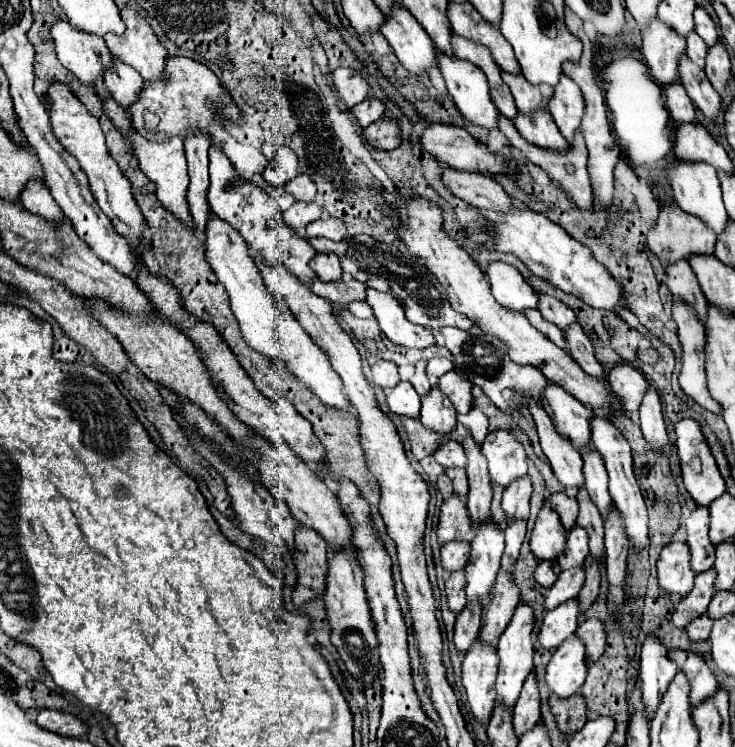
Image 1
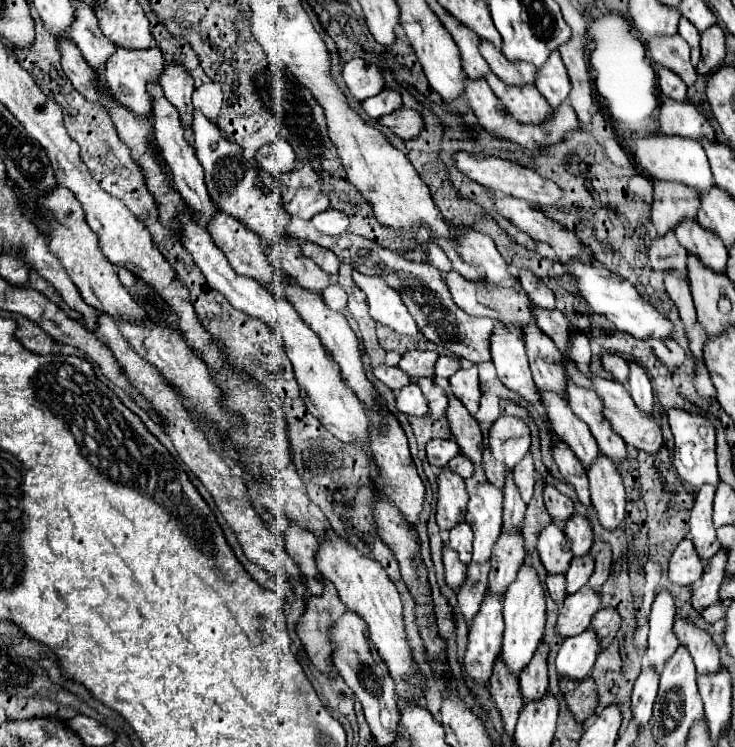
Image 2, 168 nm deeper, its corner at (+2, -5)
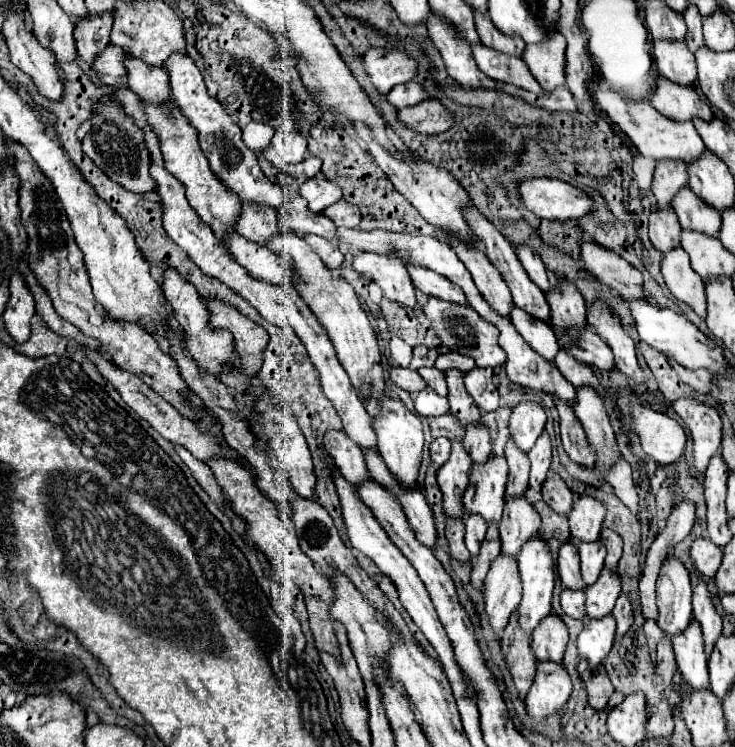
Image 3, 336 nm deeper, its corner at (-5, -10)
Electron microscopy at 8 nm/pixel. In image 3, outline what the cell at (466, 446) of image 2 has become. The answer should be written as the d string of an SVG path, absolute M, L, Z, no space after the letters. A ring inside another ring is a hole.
M450 369L446 371L446 381L448 381L448 401L450 401L450 411L452 415L462 423L462 425L470 425L470 423L478 423L480 421L480 409L478 405L470 399L468 391L464 391L464 383L462 383L464 373Z

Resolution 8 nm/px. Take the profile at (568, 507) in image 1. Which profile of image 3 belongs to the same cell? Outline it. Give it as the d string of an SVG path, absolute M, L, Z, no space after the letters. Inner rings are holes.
M550 473L546 483L542 485L542 497L560 515L568 515L574 507L572 491L566 487L566 483L556 473Z

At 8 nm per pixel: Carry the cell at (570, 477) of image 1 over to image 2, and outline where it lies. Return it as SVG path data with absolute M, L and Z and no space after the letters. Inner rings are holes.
M495 324L495 330L491 332L491 356L501 382L507 388L519 392L547 422L539 390L533 384L531 370L527 364L523 332L515 330L515 326Z

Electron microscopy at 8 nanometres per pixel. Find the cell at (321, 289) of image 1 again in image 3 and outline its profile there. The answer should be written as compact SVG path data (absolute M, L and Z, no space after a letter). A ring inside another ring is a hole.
M242 205L242 217L238 231L244 239L268 247L268 243L279 234L278 215L270 207L252 207Z

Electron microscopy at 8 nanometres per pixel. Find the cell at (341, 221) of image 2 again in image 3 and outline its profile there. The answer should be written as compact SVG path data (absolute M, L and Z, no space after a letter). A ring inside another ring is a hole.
M340 199L338 203L326 207L324 215L326 215L328 219L332 219L338 227L354 229L354 227L358 227L358 223L360 223L360 211L358 211L358 207L346 203L344 199Z

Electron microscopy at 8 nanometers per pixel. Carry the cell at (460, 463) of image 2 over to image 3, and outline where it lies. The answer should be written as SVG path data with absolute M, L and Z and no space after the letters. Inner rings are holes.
M478 423L478 427L466 427L466 435L462 439L464 449L472 457L474 465L486 463L490 459L490 433L484 427L484 423Z

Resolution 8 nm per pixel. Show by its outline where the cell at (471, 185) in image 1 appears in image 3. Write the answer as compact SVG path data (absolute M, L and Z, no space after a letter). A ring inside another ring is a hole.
M580 243L580 265L600 283L616 289L624 299L642 297L642 273L618 253L594 243Z

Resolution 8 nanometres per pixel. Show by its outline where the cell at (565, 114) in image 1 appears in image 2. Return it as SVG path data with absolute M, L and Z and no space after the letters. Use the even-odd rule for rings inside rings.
M553 50L549 54L547 62L537 70L535 86L547 98L551 108L557 108L563 100L567 100L569 90L571 90L571 82L569 82L565 64L561 62L559 50Z

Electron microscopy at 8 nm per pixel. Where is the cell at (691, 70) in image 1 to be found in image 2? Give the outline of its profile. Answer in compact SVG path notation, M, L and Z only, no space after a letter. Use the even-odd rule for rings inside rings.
M663 36L663 38L653 38L649 44L649 54L655 64L667 66L673 72L677 72L687 86L691 86L697 78L695 68L689 62L689 44L679 36Z

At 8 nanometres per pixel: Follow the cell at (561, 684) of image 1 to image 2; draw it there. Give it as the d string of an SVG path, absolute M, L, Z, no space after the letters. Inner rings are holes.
M587 628L583 634L567 638L555 660L559 676L567 676L573 680L587 678L593 670L597 654L599 654L599 638L595 630Z

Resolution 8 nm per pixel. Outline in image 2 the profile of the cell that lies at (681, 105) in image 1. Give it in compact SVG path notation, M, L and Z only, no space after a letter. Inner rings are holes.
M659 66L657 68L657 82L659 82L659 88L661 88L663 96L679 100L679 102L685 100L687 86L685 86L685 82L673 70L667 70L667 68Z

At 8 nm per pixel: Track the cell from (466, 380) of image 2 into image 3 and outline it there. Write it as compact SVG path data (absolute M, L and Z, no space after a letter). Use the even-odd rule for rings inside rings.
M474 367L464 375L464 385L468 395L476 401L476 405L482 411L494 411L498 409L498 389L494 383L494 371L492 369L480 369Z

